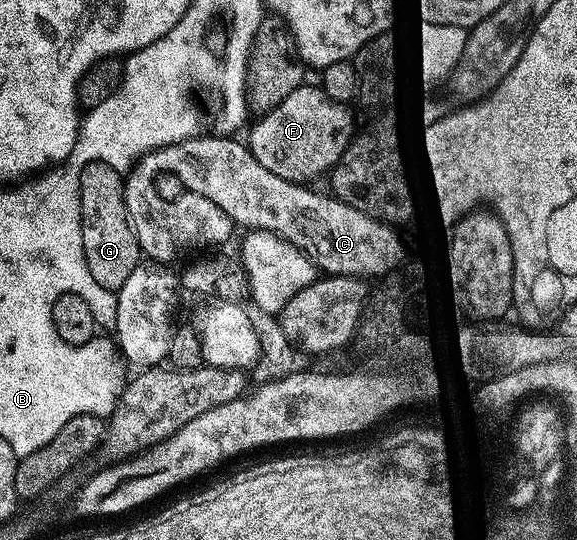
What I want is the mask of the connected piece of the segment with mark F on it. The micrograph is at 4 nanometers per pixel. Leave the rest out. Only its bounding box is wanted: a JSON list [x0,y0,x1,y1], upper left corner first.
[247,84,355,184]

